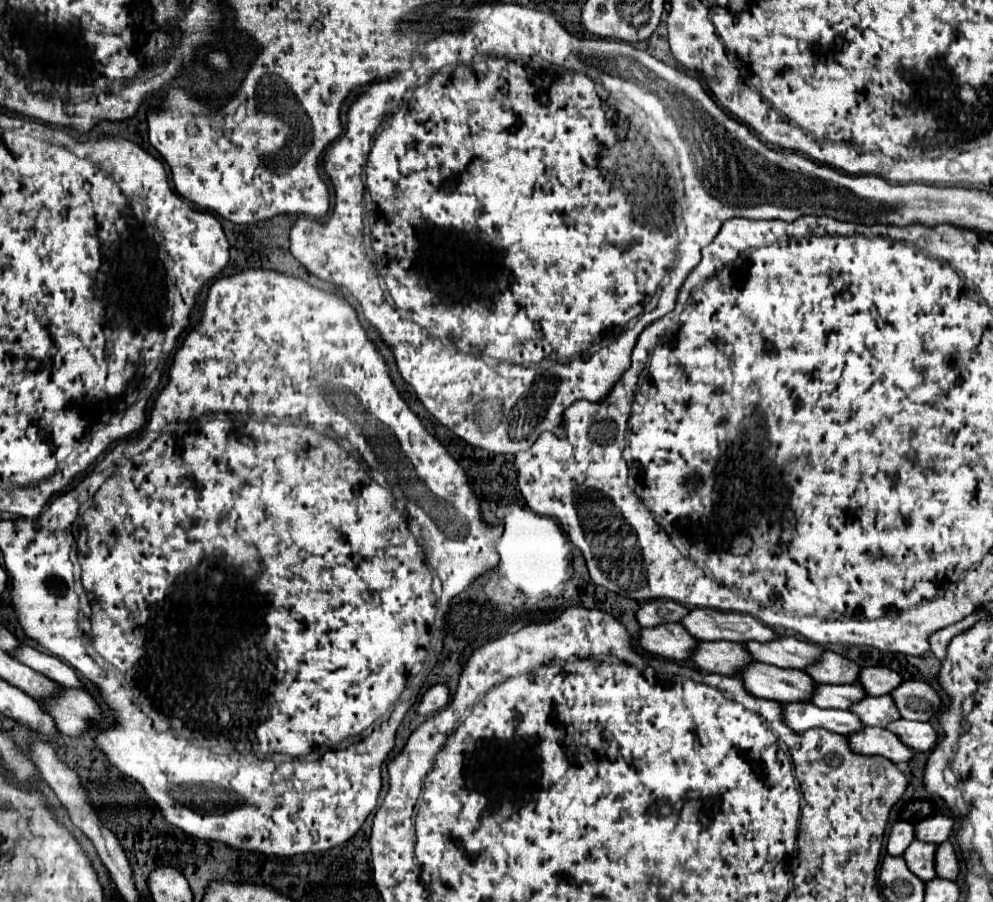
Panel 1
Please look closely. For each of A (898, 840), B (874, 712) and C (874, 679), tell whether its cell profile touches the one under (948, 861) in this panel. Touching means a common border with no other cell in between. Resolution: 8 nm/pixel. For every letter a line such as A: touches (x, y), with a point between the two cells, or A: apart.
A: apart
B: apart
C: apart

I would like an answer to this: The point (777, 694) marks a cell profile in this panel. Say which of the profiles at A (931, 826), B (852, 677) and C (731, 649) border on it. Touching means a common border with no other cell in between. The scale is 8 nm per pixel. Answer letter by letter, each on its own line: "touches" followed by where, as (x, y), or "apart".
A: apart
B: touches (811, 677)
C: touches (745, 666)

